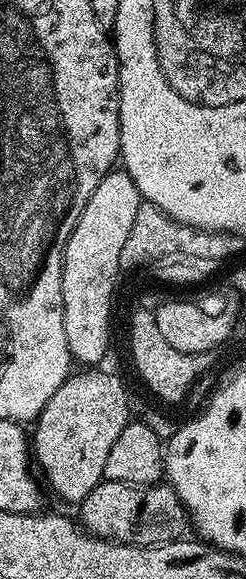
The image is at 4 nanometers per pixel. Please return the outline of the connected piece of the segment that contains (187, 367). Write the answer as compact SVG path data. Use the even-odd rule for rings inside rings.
M137 308L128 325L128 349L132 352L132 365L144 385L160 401L176 405L192 389L192 384L208 369L214 359L212 353L187 353L178 351L166 343L162 331L158 331L158 319L150 309Z

